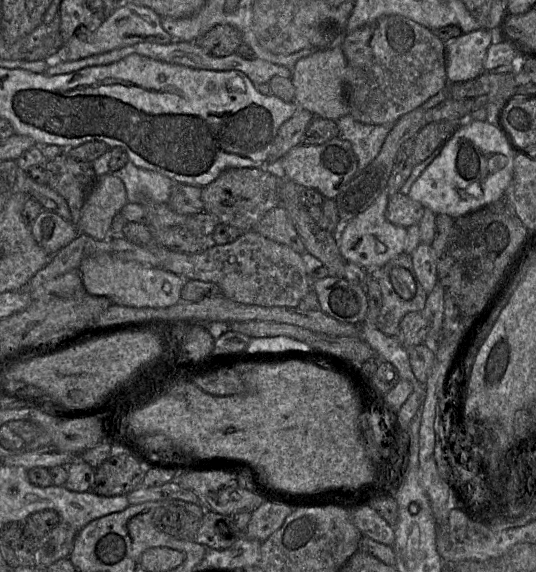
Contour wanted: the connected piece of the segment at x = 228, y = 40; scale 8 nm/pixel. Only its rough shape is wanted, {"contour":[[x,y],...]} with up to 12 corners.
{"contour":[[216,25],[195,41],[216,57],[243,43],[240,31]]}

